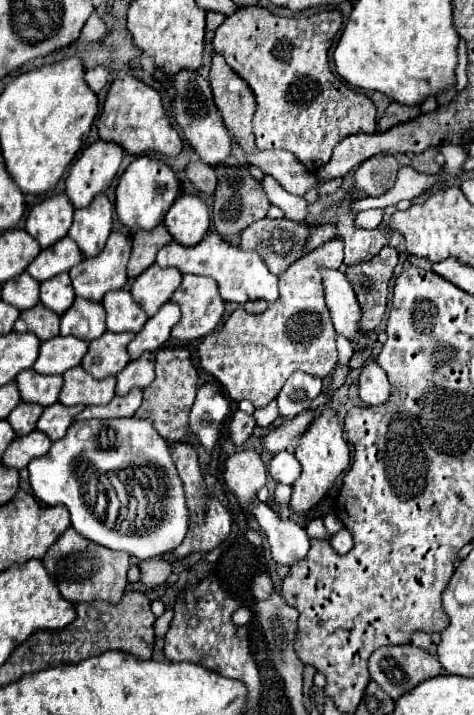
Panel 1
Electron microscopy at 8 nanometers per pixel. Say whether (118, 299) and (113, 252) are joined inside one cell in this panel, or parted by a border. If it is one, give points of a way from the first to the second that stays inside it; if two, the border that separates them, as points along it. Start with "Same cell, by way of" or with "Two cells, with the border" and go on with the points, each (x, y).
Two cells, with the border (101, 303), (102, 299), (105, 297), (105, 294), (108, 294), (113, 290), (123, 289)

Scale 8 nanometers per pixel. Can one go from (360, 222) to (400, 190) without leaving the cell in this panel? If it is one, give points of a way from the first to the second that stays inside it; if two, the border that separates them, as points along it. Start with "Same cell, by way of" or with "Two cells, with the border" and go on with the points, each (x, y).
Two cells, with the border (356, 215), (359, 212), (364, 212), (370, 209), (383, 209)

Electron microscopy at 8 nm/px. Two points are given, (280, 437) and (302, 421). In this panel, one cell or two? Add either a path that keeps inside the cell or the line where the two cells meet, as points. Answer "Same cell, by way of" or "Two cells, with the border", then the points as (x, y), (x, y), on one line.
Same cell, by way of (290, 428)

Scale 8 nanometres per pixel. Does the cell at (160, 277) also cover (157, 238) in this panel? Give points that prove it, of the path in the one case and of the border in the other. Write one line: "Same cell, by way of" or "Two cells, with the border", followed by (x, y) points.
Two cells, with the border (135, 279), (137, 276), (139, 276), (139, 274), (142, 274), (145, 270), (147, 270), (149, 266), (152, 266), (155, 263)

